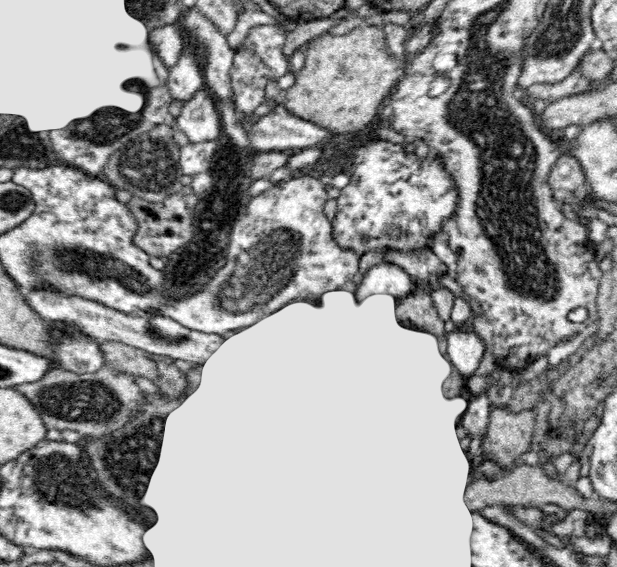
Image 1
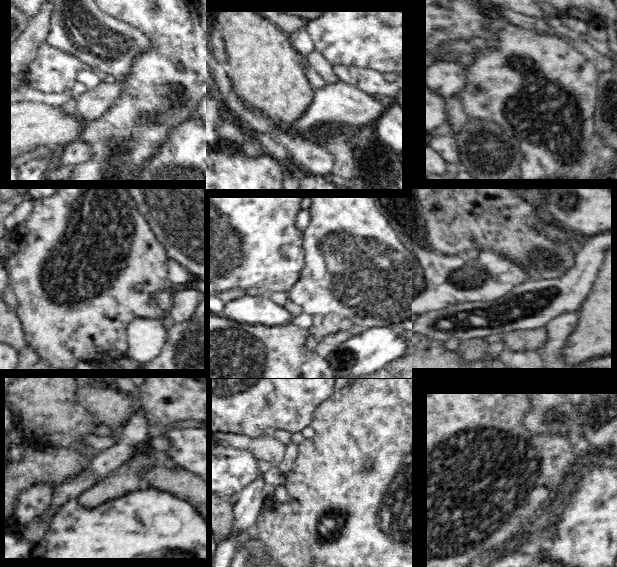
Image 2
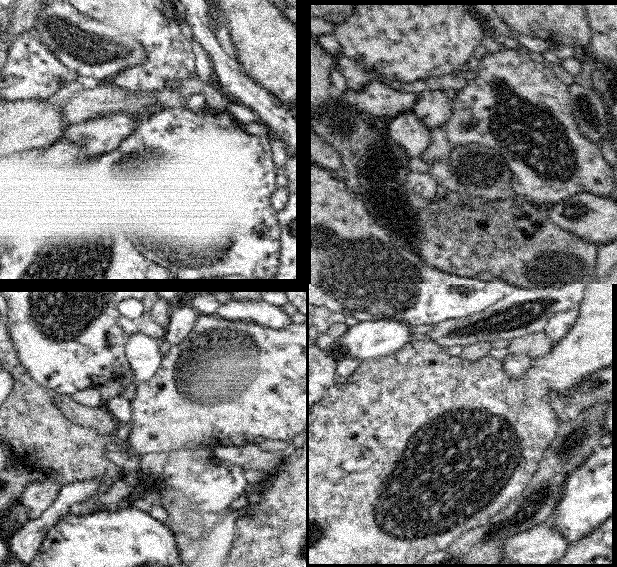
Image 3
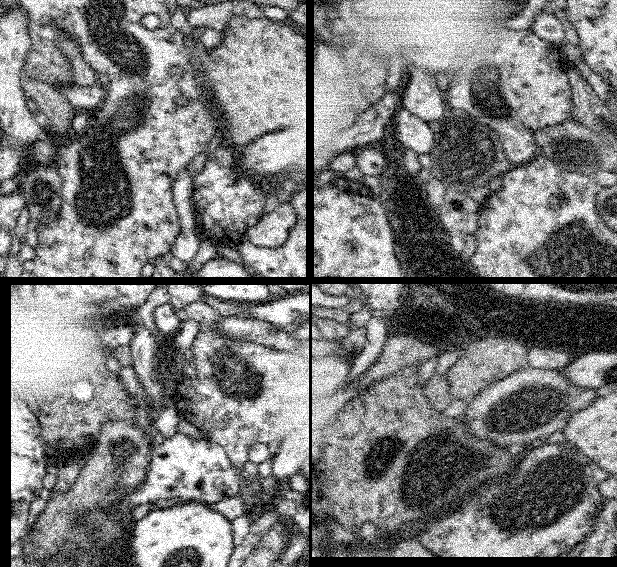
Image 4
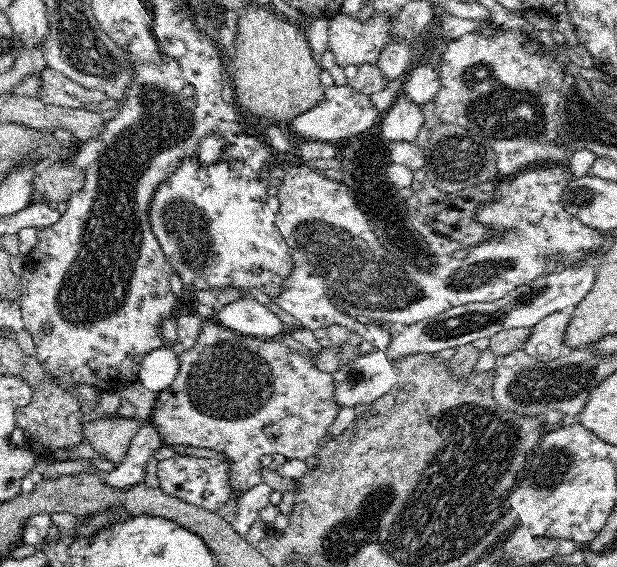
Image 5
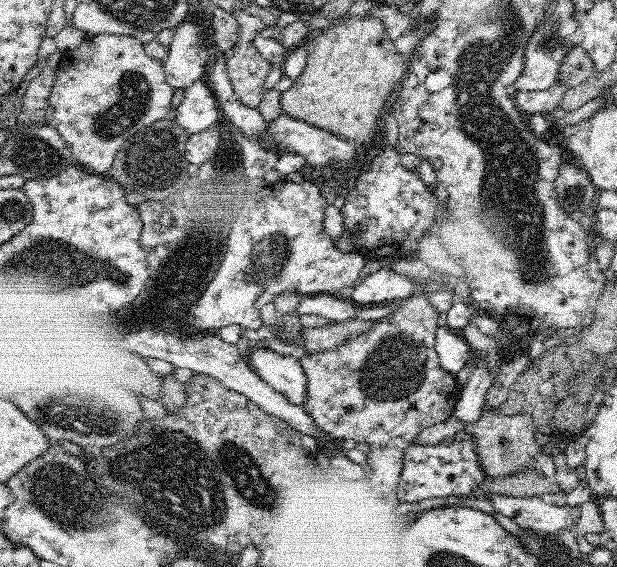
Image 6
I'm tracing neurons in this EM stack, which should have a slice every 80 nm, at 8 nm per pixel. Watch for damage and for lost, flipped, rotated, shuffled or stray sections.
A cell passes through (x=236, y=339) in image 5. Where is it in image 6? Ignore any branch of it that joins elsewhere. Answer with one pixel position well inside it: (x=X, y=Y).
(x=381, y=389)

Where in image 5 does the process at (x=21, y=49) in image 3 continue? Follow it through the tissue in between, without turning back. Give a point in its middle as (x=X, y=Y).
(x=56, y=89)

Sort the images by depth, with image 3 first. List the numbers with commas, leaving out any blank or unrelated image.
3, 2, 5, 1, 6, 4

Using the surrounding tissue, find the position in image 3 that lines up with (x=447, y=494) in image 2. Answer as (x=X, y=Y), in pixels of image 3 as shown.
(x=433, y=475)

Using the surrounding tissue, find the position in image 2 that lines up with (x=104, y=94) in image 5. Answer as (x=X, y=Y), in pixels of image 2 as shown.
(x=100, y=73)

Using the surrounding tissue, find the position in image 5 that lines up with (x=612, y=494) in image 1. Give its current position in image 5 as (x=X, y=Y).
(x=5, y=503)

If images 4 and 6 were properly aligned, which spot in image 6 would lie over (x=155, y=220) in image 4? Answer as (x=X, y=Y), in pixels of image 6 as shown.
(x=458, y=227)

